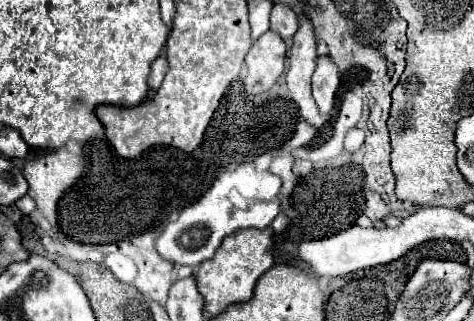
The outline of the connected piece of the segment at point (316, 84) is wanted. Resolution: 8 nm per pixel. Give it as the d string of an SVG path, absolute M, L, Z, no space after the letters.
M317 57L317 69L313 73L313 99L321 113L329 113L333 109L339 83L341 73L331 57Z

